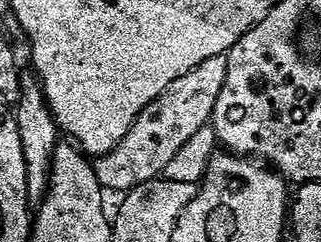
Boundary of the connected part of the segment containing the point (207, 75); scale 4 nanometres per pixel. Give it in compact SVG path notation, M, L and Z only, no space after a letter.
M219 55L180 77L164 90L157 101L152 102L139 114L138 120L131 126L118 148L110 154L99 156L93 167L99 183L106 191L127 193L150 180L159 178L168 163L178 155L178 151L211 122L222 86L229 72L227 55Z

